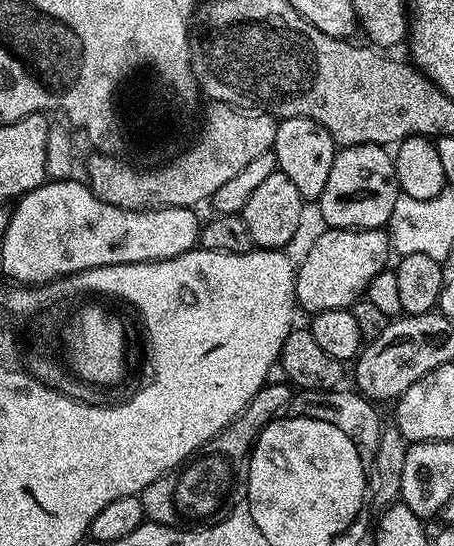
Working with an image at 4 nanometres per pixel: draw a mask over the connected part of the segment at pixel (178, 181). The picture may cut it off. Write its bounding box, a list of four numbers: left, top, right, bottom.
[85,102,279,210]

